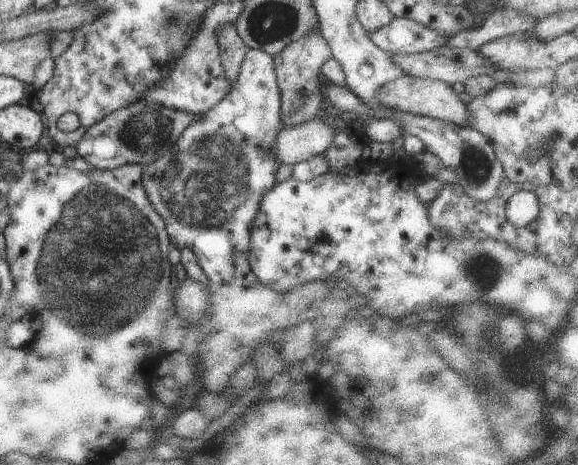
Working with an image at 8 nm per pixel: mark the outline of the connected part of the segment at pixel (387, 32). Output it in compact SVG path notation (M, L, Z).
M394 18L389 25L368 32L369 39L390 54L417 54L439 49L448 37L409 19Z

